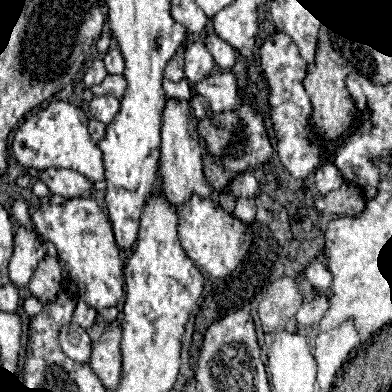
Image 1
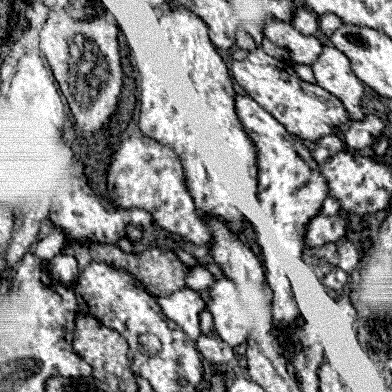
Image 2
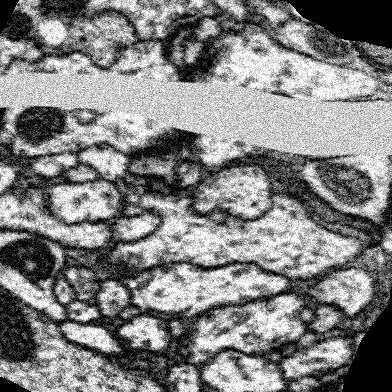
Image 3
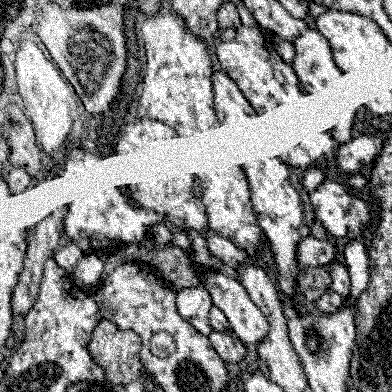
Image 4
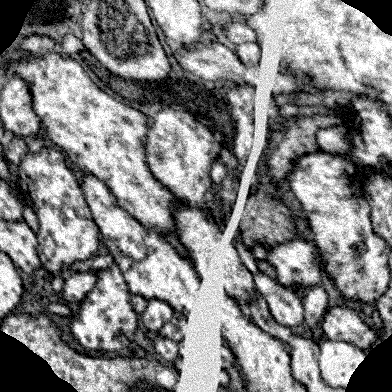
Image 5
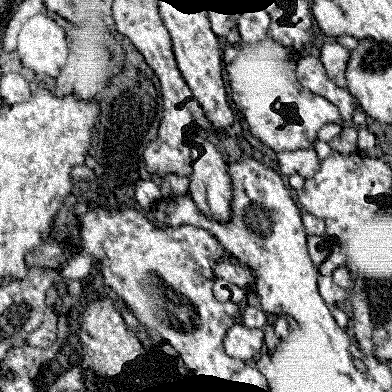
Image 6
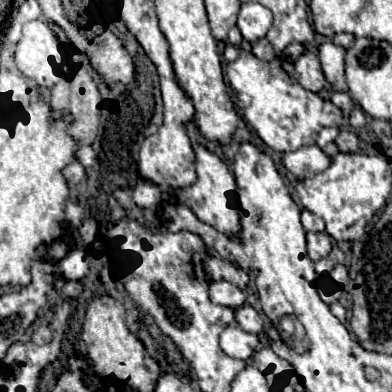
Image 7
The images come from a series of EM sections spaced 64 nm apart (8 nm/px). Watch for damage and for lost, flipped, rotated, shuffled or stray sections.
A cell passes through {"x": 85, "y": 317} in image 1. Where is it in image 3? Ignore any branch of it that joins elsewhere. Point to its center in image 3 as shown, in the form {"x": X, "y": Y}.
{"x": 326, "y": 316}

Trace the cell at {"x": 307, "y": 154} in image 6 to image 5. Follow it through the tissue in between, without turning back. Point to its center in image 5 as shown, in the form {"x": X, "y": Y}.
{"x": 76, "y": 288}

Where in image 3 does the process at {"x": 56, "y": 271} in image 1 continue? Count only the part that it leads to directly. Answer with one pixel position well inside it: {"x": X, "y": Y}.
{"x": 328, "y": 355}

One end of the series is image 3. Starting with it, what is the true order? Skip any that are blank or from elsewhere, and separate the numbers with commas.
3, 4, 2, 5, 1, 7, 6

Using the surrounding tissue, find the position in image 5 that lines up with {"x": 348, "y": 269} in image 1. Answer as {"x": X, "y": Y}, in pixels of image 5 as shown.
{"x": 287, "y": 53}

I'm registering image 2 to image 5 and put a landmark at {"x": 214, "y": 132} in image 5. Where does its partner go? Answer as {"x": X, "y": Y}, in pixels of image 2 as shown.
{"x": 115, "y": 191}

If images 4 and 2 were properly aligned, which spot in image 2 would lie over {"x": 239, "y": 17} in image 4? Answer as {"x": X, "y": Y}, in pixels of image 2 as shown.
{"x": 252, "y": 38}

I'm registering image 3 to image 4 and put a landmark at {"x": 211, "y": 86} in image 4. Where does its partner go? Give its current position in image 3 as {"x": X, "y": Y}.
{"x": 269, "y": 272}

